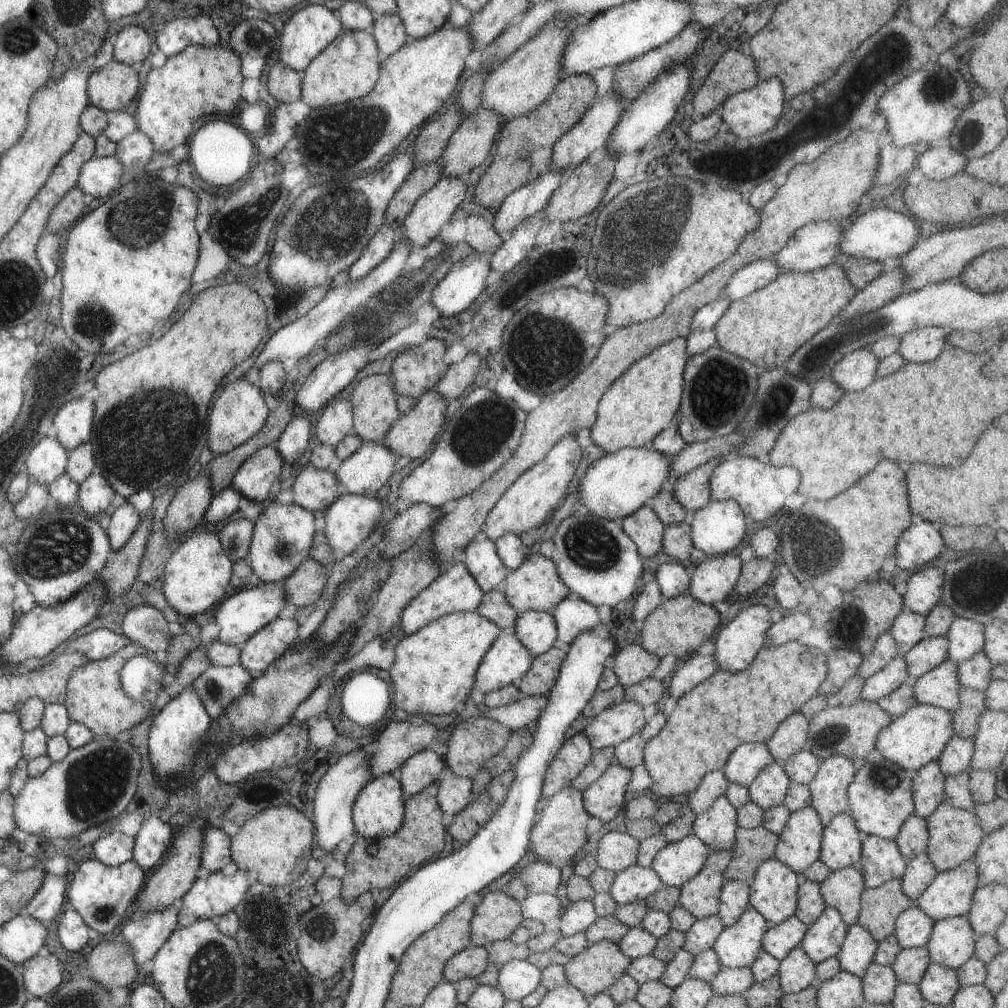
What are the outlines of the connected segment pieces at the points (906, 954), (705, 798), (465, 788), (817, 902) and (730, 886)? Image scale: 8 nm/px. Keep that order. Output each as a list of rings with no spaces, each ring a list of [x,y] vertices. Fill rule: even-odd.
[[[924,947],[901,949],[890,968],[898,983],[918,985],[930,961]]]
[[[721,770],[705,774],[697,787],[688,794],[685,806],[695,815],[704,812],[719,796],[724,795],[728,784]]]
[[[451,772],[437,781],[436,800],[442,813],[442,824],[447,827],[453,816],[471,802],[471,779],[455,776]]]
[[[802,878],[796,891],[795,918],[809,926],[817,920],[825,908],[826,905],[819,895],[819,886]]]
[[[727,880],[720,889],[716,916],[723,927],[731,926],[749,907],[749,890],[746,883]]]

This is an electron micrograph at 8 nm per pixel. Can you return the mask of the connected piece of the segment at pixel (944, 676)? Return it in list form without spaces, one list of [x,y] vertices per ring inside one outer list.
[[[945,660],[926,674],[913,680],[914,700],[916,703],[932,705],[952,713],[959,705],[957,664]]]

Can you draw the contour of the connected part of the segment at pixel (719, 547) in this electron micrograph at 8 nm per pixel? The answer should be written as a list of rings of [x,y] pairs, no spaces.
[[[710,499],[705,506],[701,506],[693,512],[693,519],[688,526],[691,547],[701,550],[708,557],[729,553],[739,546],[739,542],[745,536],[745,522],[742,511],[730,499]]]

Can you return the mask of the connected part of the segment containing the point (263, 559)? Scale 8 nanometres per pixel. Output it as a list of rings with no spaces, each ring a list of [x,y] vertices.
[[[274,501],[254,521],[246,562],[261,582],[281,582],[287,578],[305,558],[314,536],[314,514],[295,504],[281,506]]]

